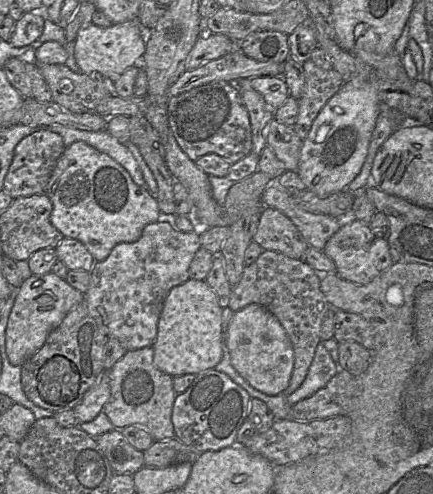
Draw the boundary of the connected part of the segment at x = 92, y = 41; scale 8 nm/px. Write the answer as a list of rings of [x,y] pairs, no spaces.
[[[136,19],[114,23],[109,27],[100,27],[90,23],[87,27],[80,29],[77,34],[74,42],[74,58],[80,72],[103,77],[103,82],[111,94],[113,93],[111,79],[116,79],[127,68],[138,65],[145,49],[146,32]]]

